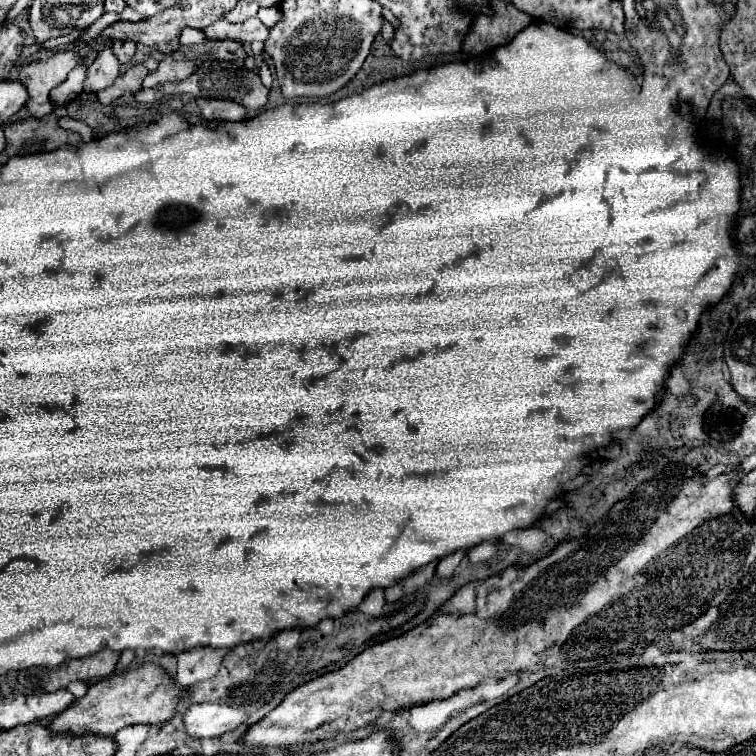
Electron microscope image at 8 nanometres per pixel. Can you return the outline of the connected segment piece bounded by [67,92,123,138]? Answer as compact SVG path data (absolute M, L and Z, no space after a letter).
M79 94L73 102L67 104L67 114L85 122L93 130L95 138L123 130L115 116L115 106L103 106L95 94Z

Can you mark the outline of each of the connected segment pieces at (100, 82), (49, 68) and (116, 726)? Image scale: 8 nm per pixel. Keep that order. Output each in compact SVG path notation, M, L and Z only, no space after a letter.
M103 48L95 62L87 68L87 80L83 82L85 92L99 92L103 88L109 88L115 78L119 76L121 66L117 64L117 58L111 48Z
M69 50L55 52L47 60L33 62L21 68L19 80L25 84L29 92L29 104L27 112L35 118L43 118L49 112L53 112L53 106L49 102L49 92L65 82L67 74L81 62L81 56Z
M145 662L125 674L113 674L109 678L99 680L89 688L89 692L75 700L67 710L57 714L55 722L49 726L55 732L73 732L73 734L101 734L115 736L121 728L133 724L163 724L175 716L177 704L187 696L187 688L177 686L169 672L165 672L159 664Z

